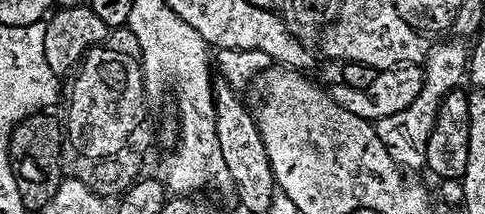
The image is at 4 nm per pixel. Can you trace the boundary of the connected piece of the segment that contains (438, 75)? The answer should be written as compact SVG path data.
M446 41L442 46L431 48L424 62L422 90L416 99L404 111L396 111L396 115L384 115L384 119L373 122L376 135L380 135L380 143L392 155L392 159L403 170L418 171L426 163L428 135L432 135L432 127L436 123L436 115L444 95L448 91L459 88L468 77L468 45L462 41Z

